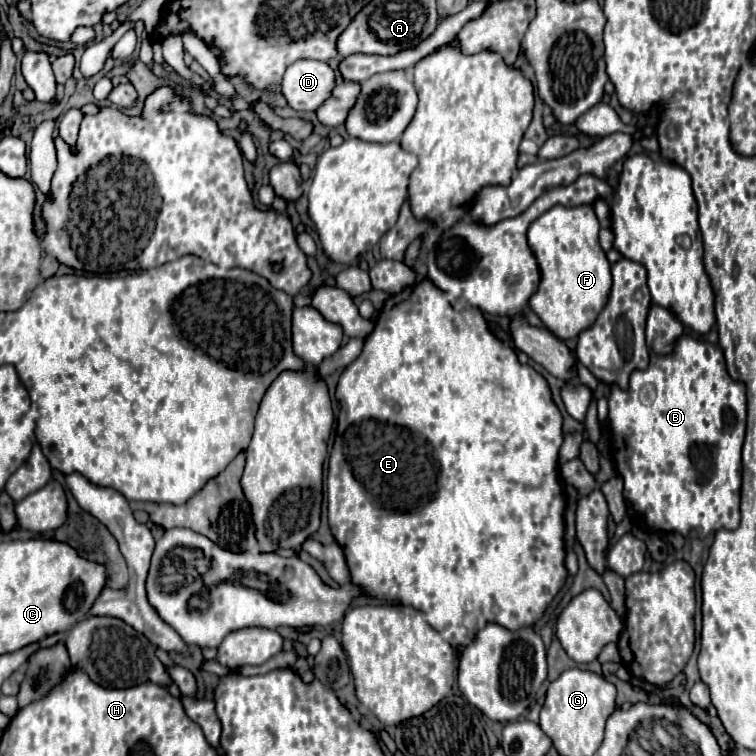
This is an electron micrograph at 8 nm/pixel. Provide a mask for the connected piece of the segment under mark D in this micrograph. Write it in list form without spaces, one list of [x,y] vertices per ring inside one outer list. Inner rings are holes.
[[[312,59],[294,61],[282,77],[282,95],[296,111],[314,111],[334,87],[334,71]]]

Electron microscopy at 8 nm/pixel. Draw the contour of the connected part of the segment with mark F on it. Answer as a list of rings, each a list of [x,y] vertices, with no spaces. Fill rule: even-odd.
[[[554,205],[528,227],[528,245],[540,267],[540,283],[530,297],[530,307],[562,341],[588,329],[610,293],[610,263],[598,243],[598,231],[600,223],[592,205]]]

